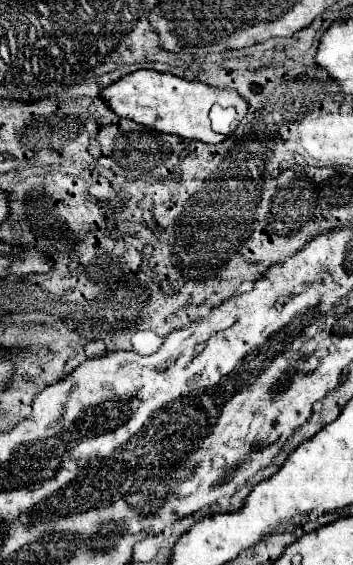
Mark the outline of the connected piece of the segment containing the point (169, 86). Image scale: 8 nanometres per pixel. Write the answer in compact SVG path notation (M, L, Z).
M136 70L132 74L122 76L120 80L112 82L100 92L104 104L120 118L134 120L148 128L160 128L160 132L170 132L188 140L200 140L206 144L220 144L226 136L212 132L208 112L214 104L220 106L234 106L236 108L236 122L244 118L246 104L234 90L218 90L206 86L202 82L188 82L174 74L162 74L156 70Z

